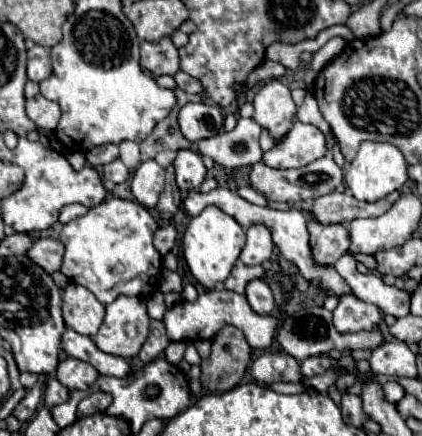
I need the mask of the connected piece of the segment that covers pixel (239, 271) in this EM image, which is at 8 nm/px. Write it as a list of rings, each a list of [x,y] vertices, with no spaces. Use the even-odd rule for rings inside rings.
[[[236,263],[230,277],[224,281],[224,289],[228,291],[236,291],[236,293],[244,293],[244,287],[250,279],[260,279],[264,275],[264,269],[258,265],[258,267],[248,267],[244,263]]]

